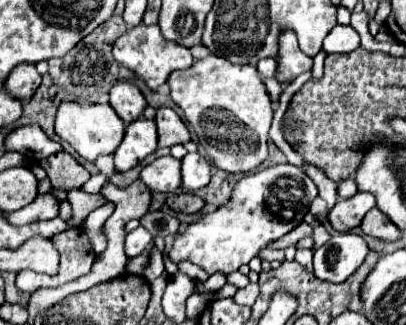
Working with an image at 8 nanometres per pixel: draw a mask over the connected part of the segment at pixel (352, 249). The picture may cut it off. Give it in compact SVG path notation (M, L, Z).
M337 234L325 246L315 250L313 272L321 280L341 284L363 264L367 254L369 248L359 234Z

